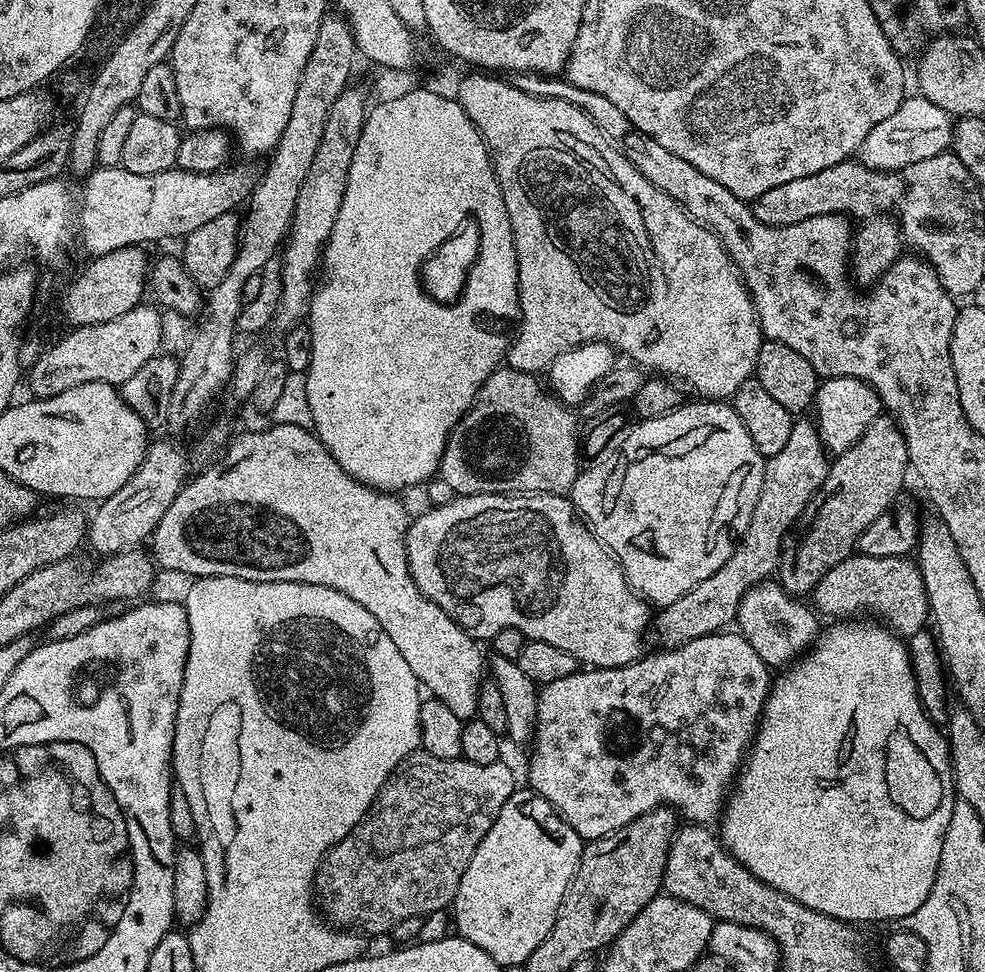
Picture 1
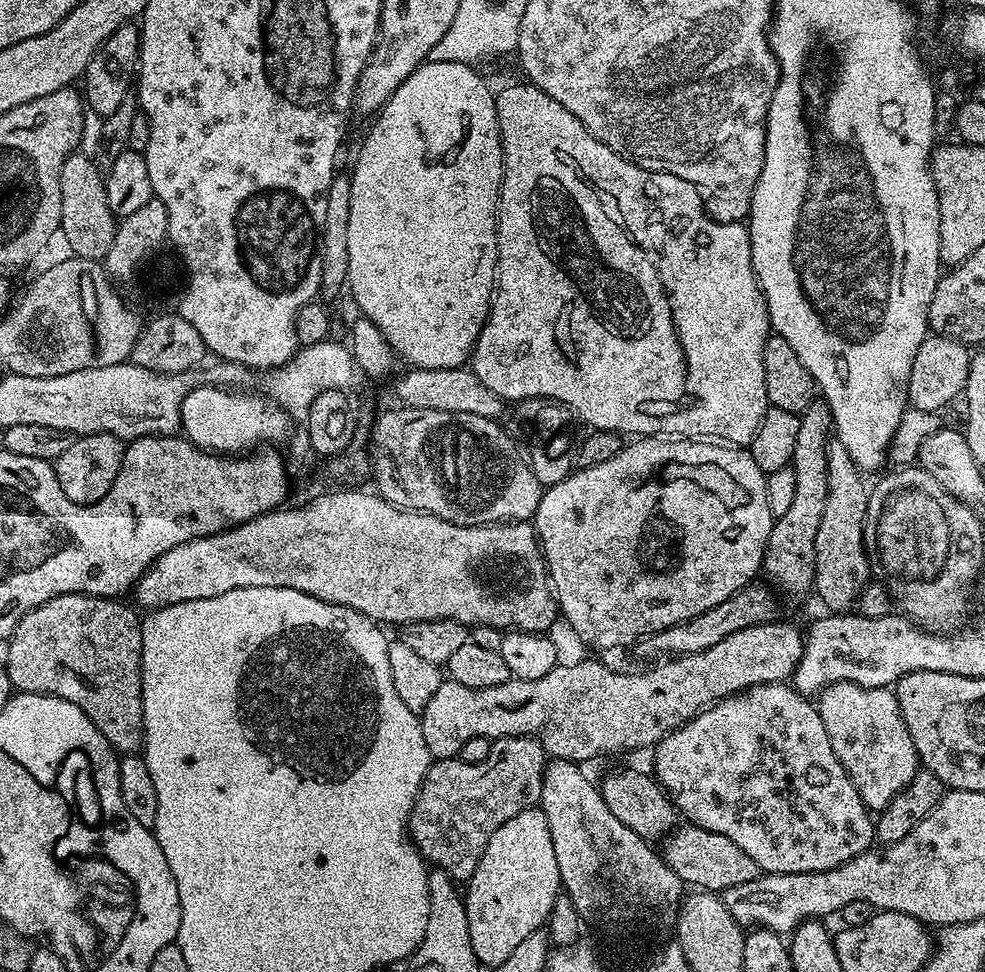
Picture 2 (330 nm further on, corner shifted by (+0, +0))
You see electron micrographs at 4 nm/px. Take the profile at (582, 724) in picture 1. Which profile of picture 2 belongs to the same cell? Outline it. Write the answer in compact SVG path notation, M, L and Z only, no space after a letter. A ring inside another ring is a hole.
M791 683L756 684L753 688L746 688L735 695L727 696L725 700L719 700L712 707L698 713L693 720L687 720L681 728L675 728L667 736L663 736L659 744L655 745L655 752L654 779L674 801L677 813L689 825L696 825L713 831L714 834L722 834L730 838L735 846L745 851L757 863L761 873L806 874L834 870L873 847L876 839L873 813L862 802L858 790L854 790L854 782L846 774L842 762L838 762L838 754L834 754L830 746L830 734L826 734L826 726L822 726L819 707L811 699L796 691Z

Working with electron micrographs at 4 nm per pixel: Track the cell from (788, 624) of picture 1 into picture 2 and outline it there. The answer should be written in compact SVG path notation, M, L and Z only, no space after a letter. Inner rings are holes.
M838 682L819 693L818 707L822 726L826 726L826 734L830 734L830 746L834 754L838 754L838 762L842 762L846 774L854 782L854 790L858 790L862 802L873 813L883 812L886 806L890 806L892 799L916 777L918 771L914 742L910 738L910 730L906 730L895 691L891 687L863 688L850 682Z

